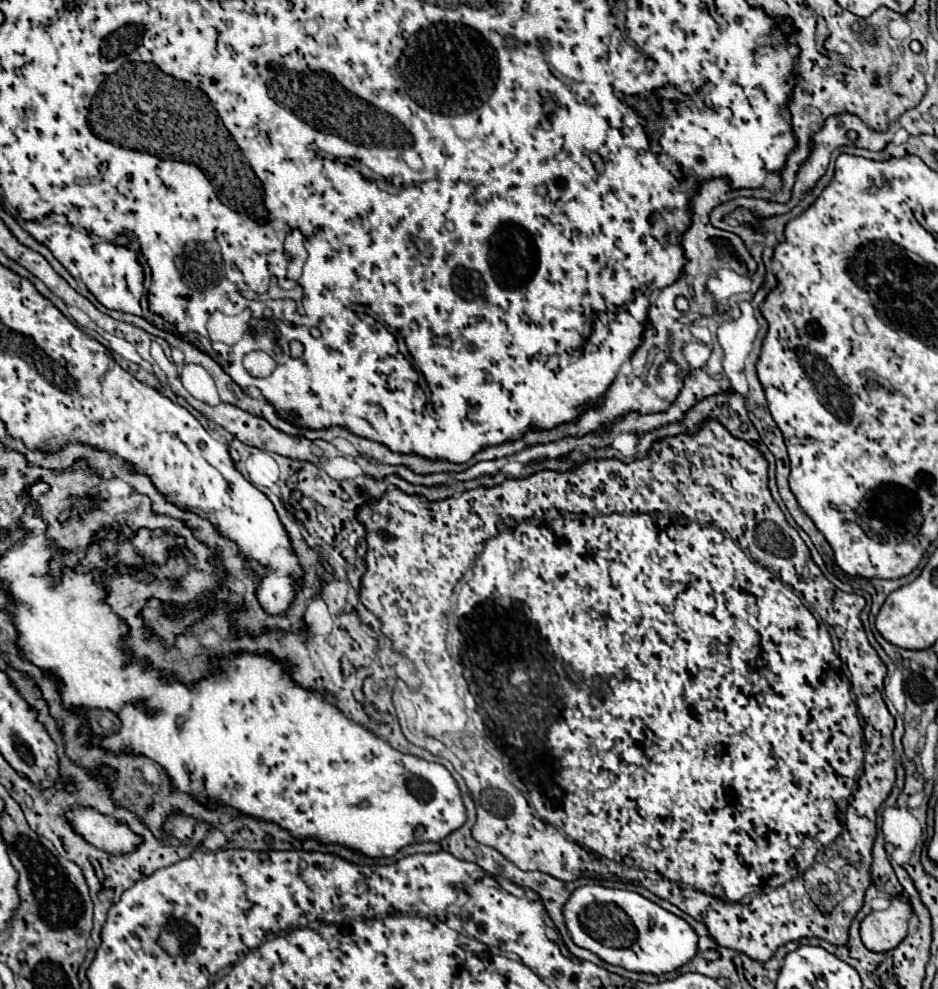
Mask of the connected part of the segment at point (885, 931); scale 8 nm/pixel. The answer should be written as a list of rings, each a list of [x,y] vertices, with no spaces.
[[[903,898],[903,902],[893,900],[891,906],[887,910],[883,910],[883,912],[871,912],[861,922],[861,940],[863,940],[863,944],[871,952],[889,952],[889,950],[893,950],[907,936],[909,918],[911,918],[911,906],[907,906],[907,898]]]

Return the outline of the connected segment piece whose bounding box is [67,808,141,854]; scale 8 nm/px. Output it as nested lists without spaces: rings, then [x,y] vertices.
[[[91,808],[71,810],[67,818],[71,820],[73,830],[79,832],[87,842],[113,854],[131,852],[141,842],[141,838],[135,836],[127,826],[113,822]]]

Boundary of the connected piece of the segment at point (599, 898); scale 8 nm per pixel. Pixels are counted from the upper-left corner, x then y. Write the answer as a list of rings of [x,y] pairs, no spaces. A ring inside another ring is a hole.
[[[579,886],[563,906],[563,920],[577,946],[631,972],[673,972],[697,952],[697,934],[685,920],[631,890]]]

